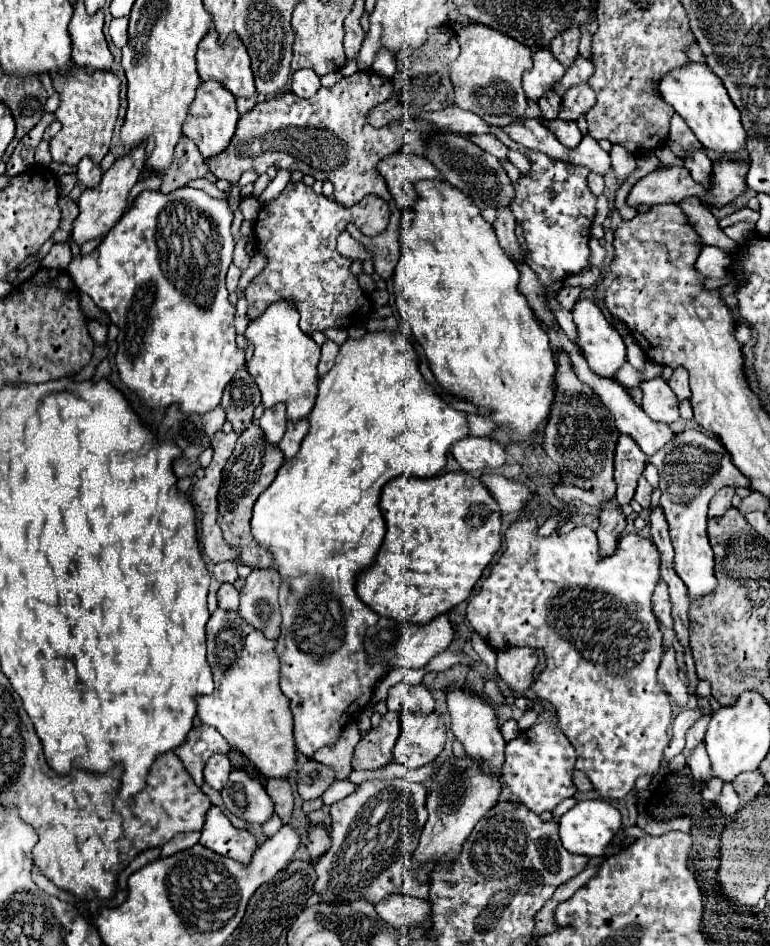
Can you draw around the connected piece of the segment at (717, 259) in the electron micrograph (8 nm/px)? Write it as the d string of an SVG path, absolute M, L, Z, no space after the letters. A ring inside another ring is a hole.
M704 246L700 250L700 256L696 260L696 272L704 278L716 278L722 280L726 276L726 264L730 264L728 252L716 248L716 246Z

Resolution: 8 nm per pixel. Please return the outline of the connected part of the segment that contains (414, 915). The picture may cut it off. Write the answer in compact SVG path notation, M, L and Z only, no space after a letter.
M394 894L386 900L380 900L376 912L386 920L392 928L422 924L432 916L432 902L422 898L410 898L406 894Z

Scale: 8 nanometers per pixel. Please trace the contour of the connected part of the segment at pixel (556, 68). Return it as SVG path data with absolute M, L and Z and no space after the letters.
M538 50L534 54L534 66L526 72L522 80L522 88L530 102L538 102L546 92L554 88L554 84L564 76L564 66L552 56L550 50Z

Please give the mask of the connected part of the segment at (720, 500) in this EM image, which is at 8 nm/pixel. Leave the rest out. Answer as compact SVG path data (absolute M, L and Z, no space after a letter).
M726 486L726 488L722 488L714 498L712 498L712 502L710 502L710 512L708 512L708 516L724 516L724 512L732 506L730 502L732 502L732 496L736 494L736 490L732 488L732 486Z

